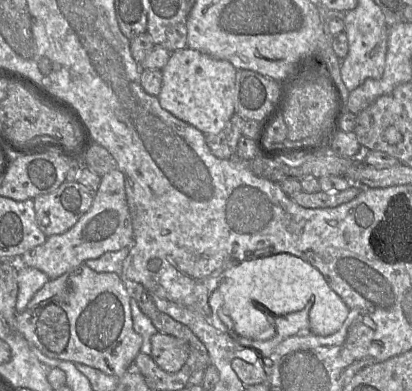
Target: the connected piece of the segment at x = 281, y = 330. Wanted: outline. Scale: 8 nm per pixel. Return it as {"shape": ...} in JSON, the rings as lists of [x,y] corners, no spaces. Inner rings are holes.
{"shape":[[[312,298],[308,301],[306,306],[297,312],[287,315],[273,315],[274,327],[267,331],[268,340],[257,340],[242,337],[247,340],[247,347],[258,353],[269,354],[276,350],[279,344],[286,338],[293,336],[307,336],[312,334],[309,326],[308,313]]]}

